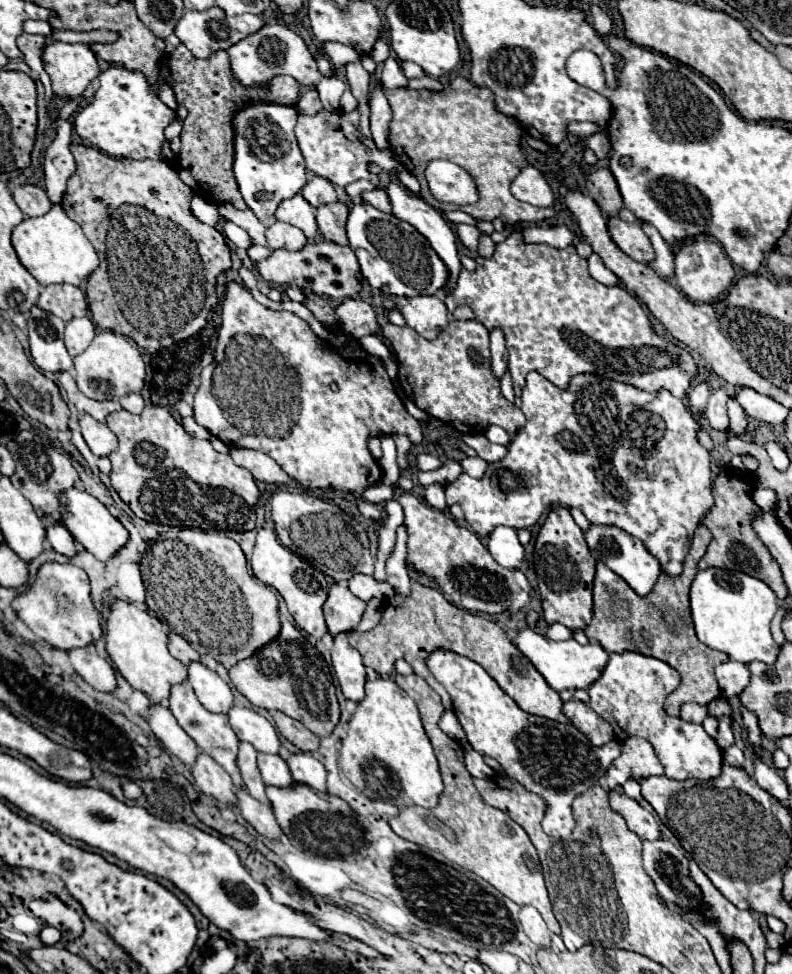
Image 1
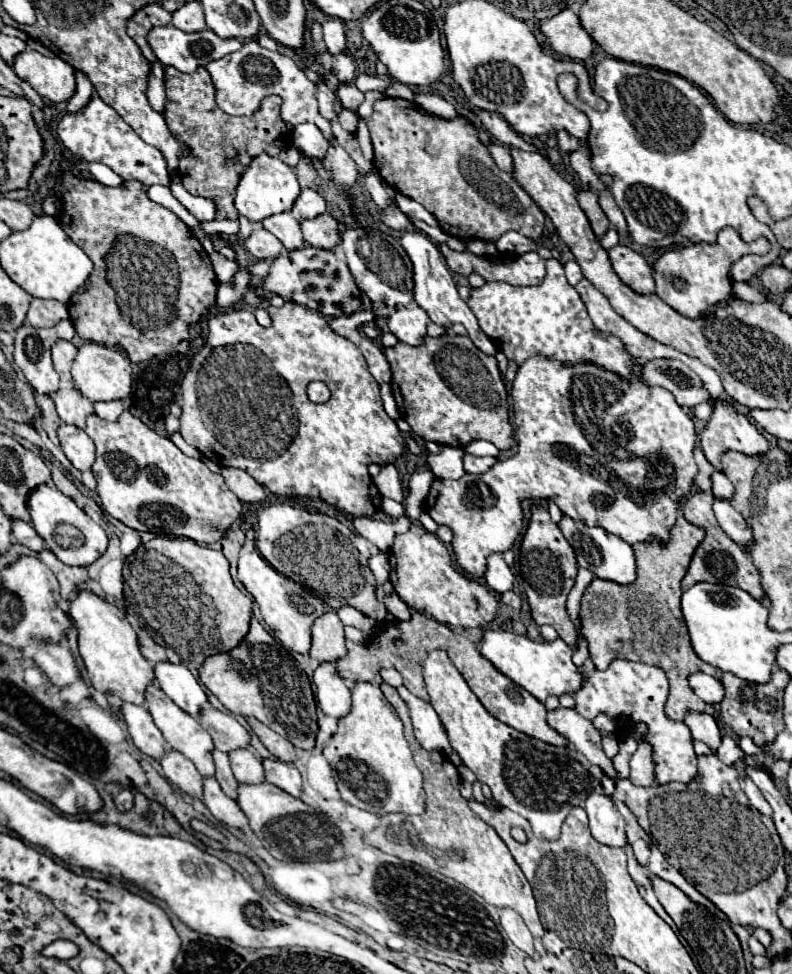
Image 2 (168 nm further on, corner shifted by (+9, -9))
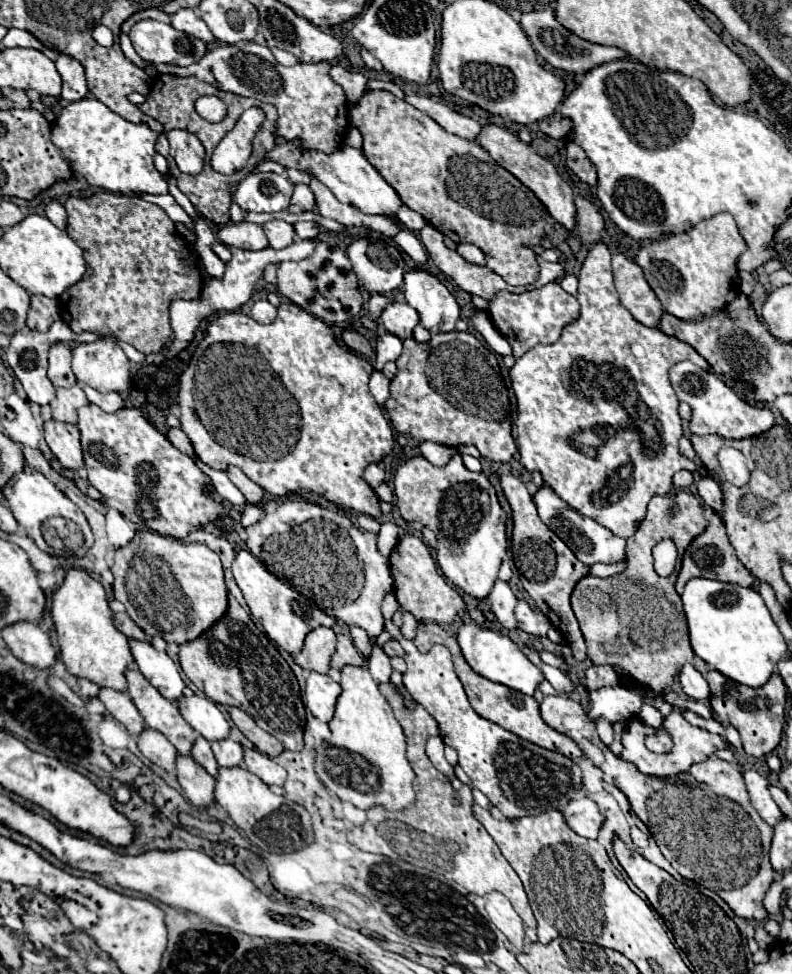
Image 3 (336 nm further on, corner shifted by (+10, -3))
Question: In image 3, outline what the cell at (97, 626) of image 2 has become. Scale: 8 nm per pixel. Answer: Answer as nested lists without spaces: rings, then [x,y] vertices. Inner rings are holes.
[[[69,569],[63,583],[51,595],[51,621],[57,633],[61,661],[71,675],[117,691],[127,687],[125,671],[127,665],[133,663],[133,655],[127,647],[127,637],[113,625],[113,613],[99,581],[89,577],[83,569]]]

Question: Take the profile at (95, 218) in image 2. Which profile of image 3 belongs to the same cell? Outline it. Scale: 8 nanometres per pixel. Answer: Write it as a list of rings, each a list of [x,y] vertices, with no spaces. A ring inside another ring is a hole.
[[[107,191],[85,199],[69,197],[65,201],[65,209],[69,215],[67,235],[83,249],[83,257],[91,267],[91,275],[69,287],[59,297],[61,319],[75,333],[91,331],[99,335],[113,335],[145,355],[159,353],[173,335],[169,325],[169,303],[173,299],[197,299],[203,285],[197,259],[179,237],[175,223],[161,207],[147,203],[137,195],[119,195]]]

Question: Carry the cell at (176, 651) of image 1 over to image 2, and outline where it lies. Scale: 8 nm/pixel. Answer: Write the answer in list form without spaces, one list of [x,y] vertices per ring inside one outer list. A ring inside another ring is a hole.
[[[144,629],[138,631],[138,637],[140,637],[140,651],[142,655],[150,661],[150,663],[158,663],[158,661],[168,661],[166,657],[166,649],[162,645],[158,645]]]

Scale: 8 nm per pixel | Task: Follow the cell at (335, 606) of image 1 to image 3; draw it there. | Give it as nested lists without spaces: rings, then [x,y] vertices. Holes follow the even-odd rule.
[[[319,627],[305,637],[305,645],[301,653],[295,657],[295,663],[309,671],[327,673],[331,667],[329,665],[331,655],[335,653],[335,643],[337,643],[337,635],[333,633],[333,629]]]

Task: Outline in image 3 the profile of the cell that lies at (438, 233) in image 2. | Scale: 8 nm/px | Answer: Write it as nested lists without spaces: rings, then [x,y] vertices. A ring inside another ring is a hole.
[[[399,231],[392,239],[404,252],[406,252],[418,266],[423,266],[428,260],[427,252],[421,241],[407,231]]]

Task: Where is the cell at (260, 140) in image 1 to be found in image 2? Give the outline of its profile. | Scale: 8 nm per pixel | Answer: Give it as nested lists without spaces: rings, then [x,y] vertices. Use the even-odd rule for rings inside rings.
[[[262,153],[262,155],[254,157],[254,161],[250,161],[248,169],[242,173],[238,187],[236,187],[234,205],[240,211],[240,215],[244,215],[246,219],[264,221],[270,215],[290,211],[298,195],[300,195],[300,185],[298,185],[294,169],[290,165],[286,165],[282,159]]]

